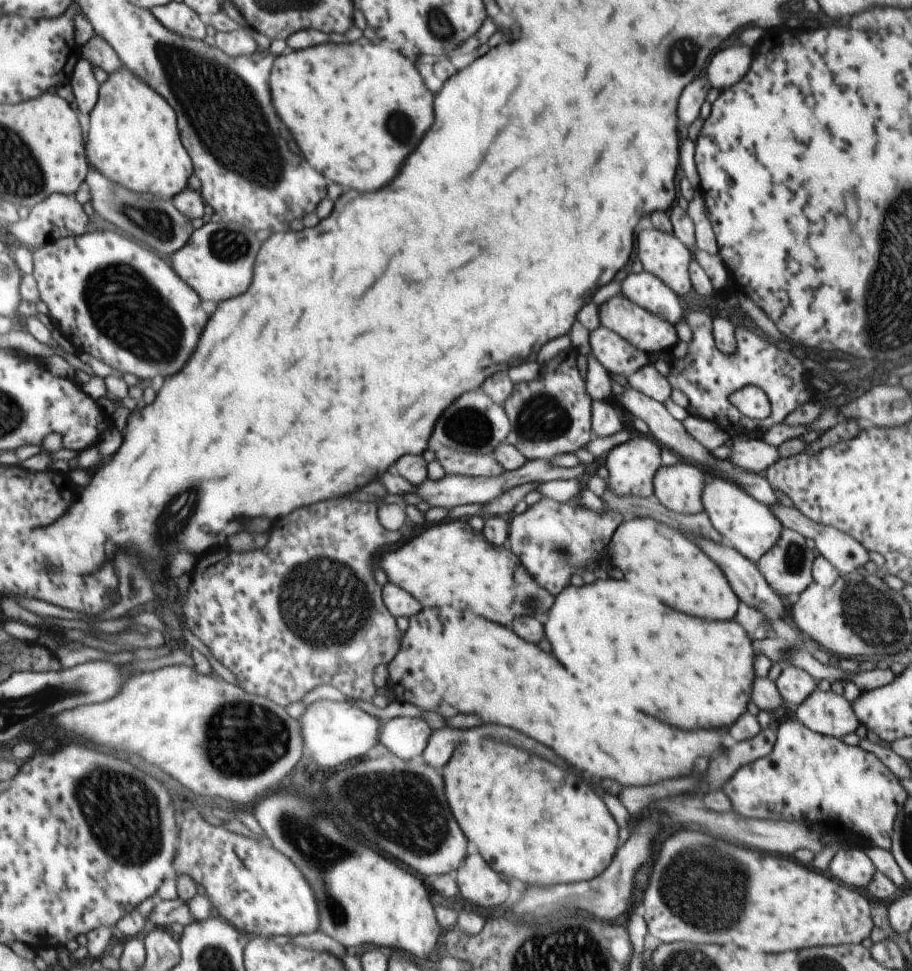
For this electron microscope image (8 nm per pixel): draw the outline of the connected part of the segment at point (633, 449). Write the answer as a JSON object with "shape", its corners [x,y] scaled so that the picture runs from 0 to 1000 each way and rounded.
{"shape":[[[695,450],[681,458],[669,462],[661,470],[662,481],[666,484],[668,499],[674,509],[679,511],[703,512],[709,514],[717,508],[714,505],[714,492],[717,492],[725,481],[723,472],[724,461],[718,455],[714,455],[711,450]]]}

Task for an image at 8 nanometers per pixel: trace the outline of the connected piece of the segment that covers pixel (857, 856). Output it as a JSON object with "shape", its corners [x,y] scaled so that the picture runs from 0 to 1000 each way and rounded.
{"shape":[[[921,870],[911,884],[909,898],[923,910],[948,915],[958,905],[961,894],[944,872]]]}

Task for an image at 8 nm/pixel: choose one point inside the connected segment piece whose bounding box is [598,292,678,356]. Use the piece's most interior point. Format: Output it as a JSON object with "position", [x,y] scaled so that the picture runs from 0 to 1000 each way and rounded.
{"position":[714,344]}

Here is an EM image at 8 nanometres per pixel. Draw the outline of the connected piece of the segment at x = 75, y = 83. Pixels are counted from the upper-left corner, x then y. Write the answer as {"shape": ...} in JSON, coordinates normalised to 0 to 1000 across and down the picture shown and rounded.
{"shape":[[[93,58],[78,71],[76,87],[80,93],[90,122],[98,122],[99,115],[107,110],[112,89],[104,80],[102,65]]]}

